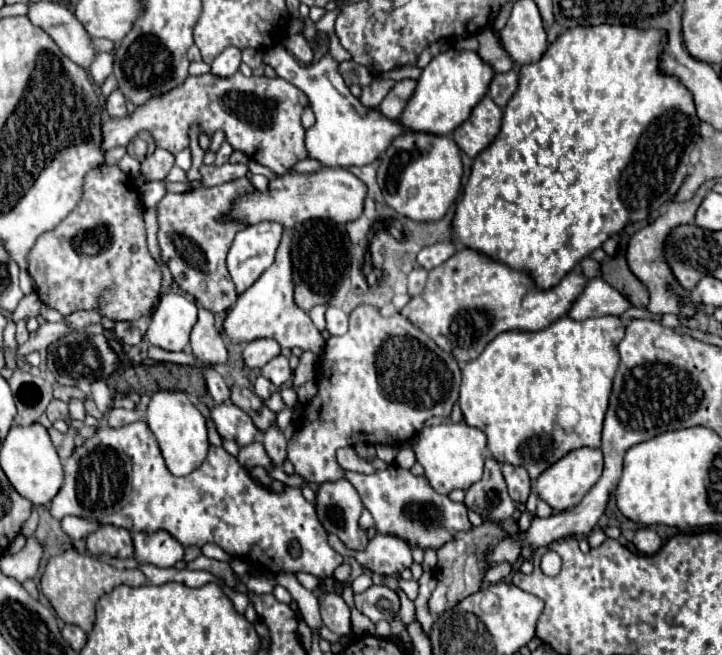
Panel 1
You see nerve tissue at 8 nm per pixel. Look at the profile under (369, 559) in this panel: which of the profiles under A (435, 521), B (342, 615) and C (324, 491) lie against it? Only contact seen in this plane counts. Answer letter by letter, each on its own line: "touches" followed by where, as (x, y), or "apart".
A: touches (397, 536)
B: apart
C: touches (362, 548)

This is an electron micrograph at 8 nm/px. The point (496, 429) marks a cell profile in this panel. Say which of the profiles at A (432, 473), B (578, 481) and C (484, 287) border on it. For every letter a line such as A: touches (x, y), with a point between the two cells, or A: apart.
A: touches (482, 432)
B: touches (564, 456)
C: touches (513, 330)

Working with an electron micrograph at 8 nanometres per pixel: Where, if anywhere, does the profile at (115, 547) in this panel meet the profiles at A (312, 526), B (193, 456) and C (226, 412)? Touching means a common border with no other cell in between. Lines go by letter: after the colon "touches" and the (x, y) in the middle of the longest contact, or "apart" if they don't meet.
A: touches (118, 526)
B: apart
C: apart

